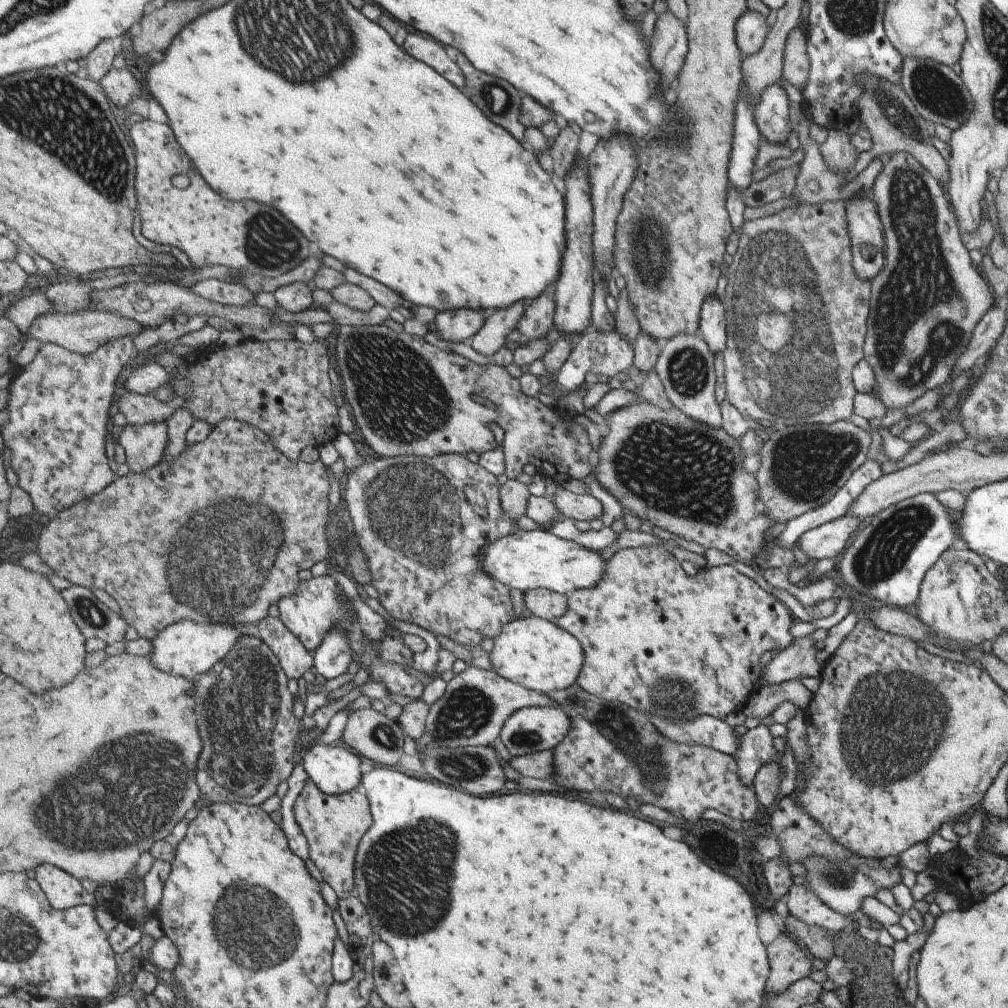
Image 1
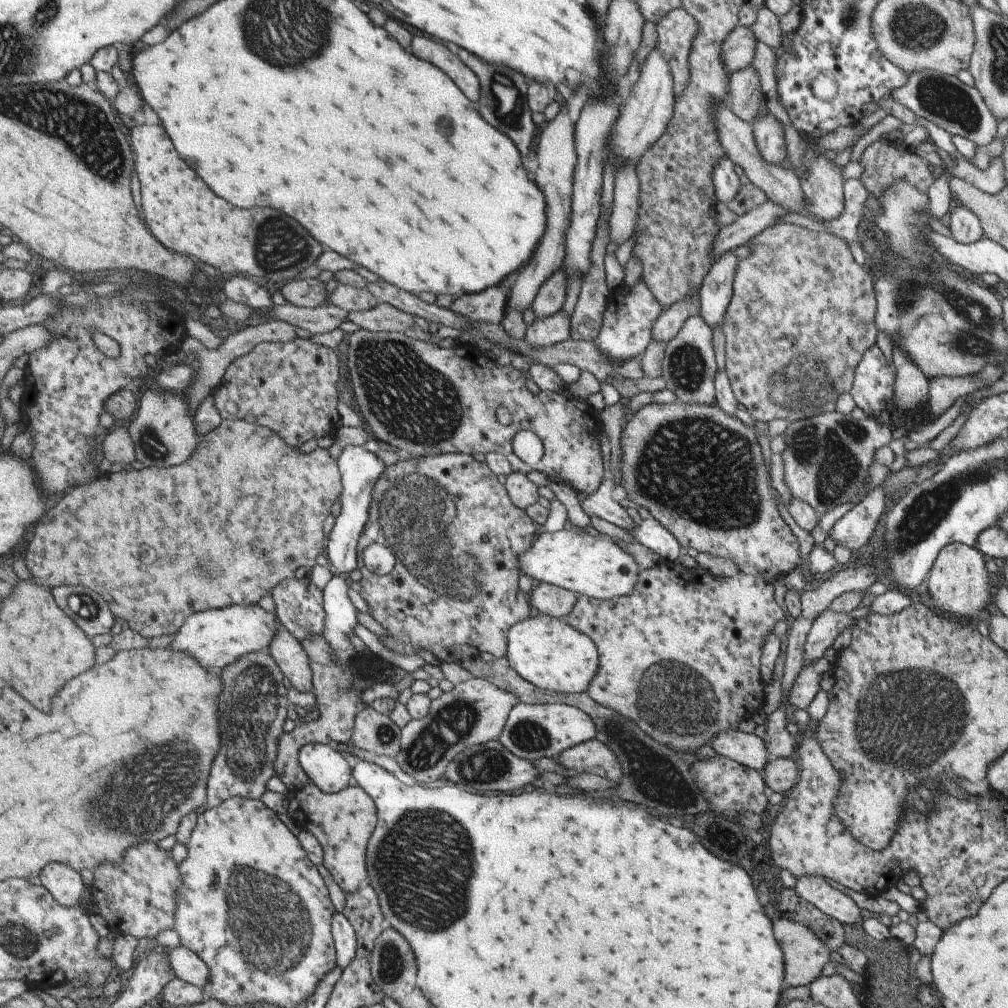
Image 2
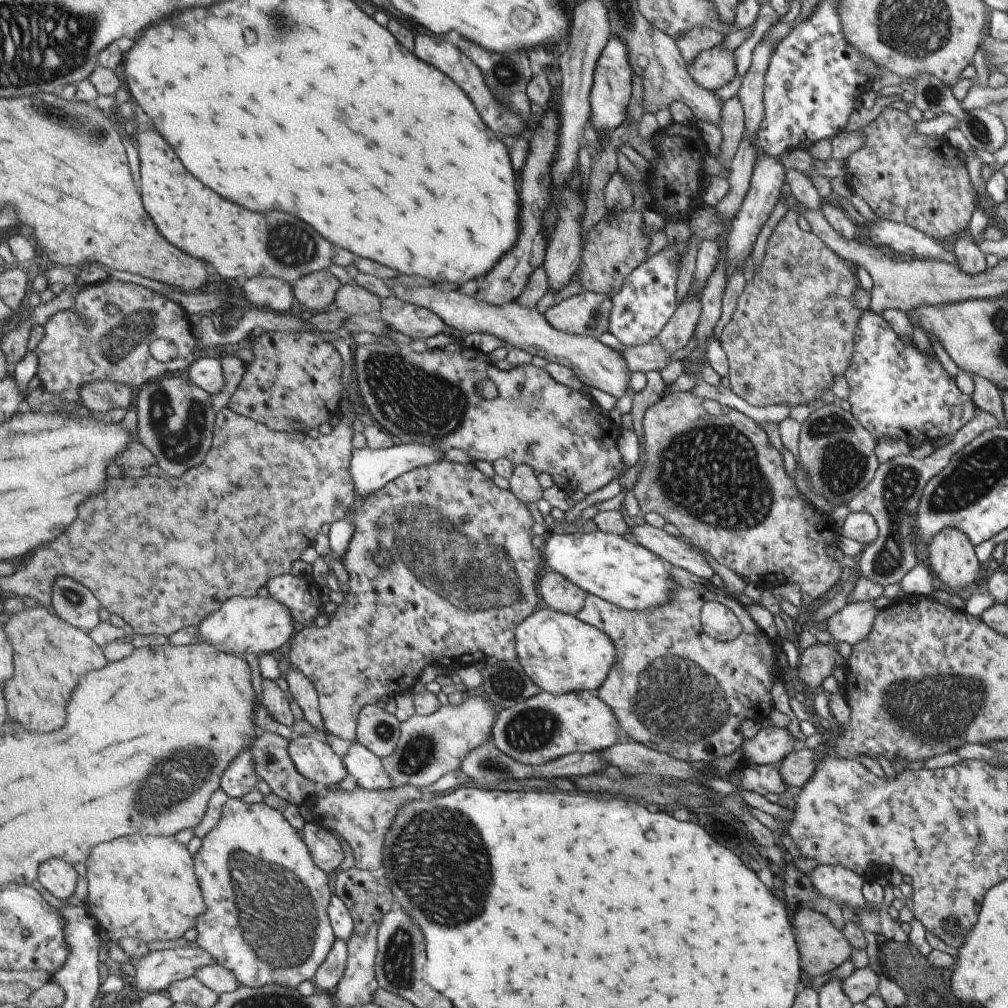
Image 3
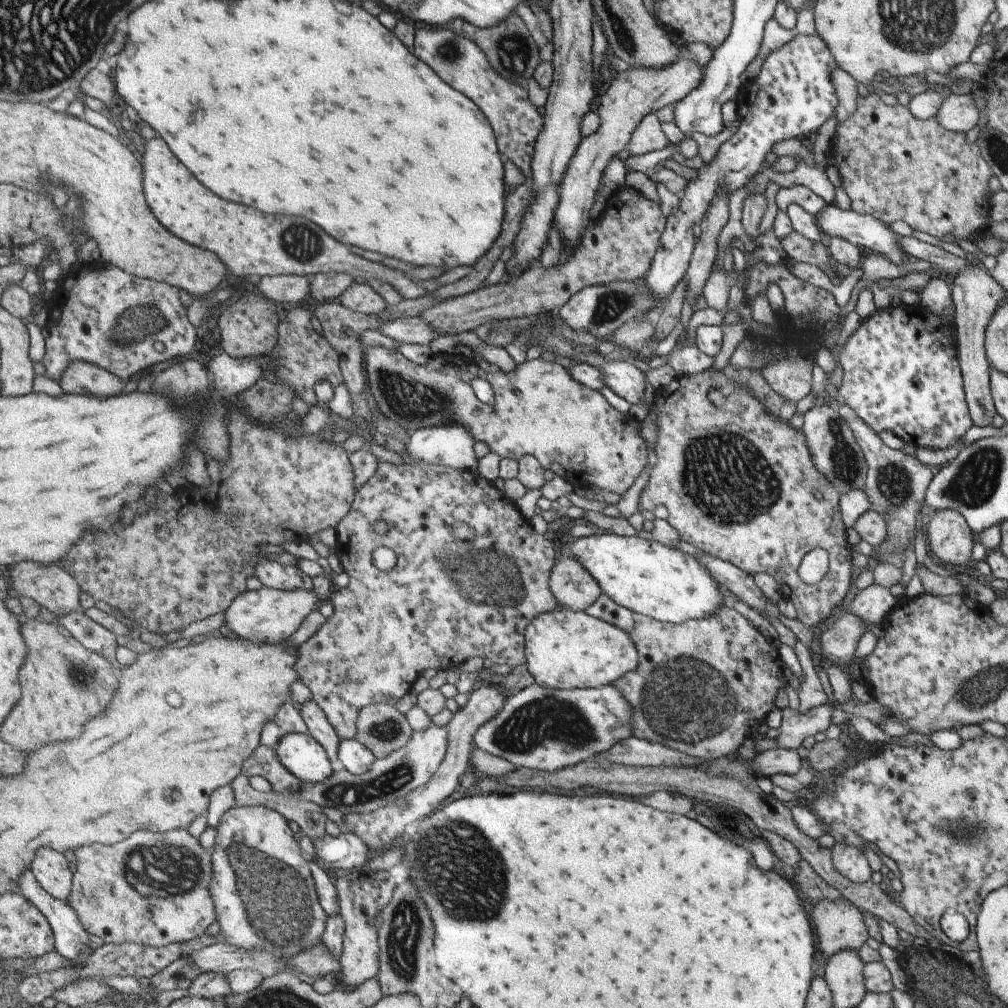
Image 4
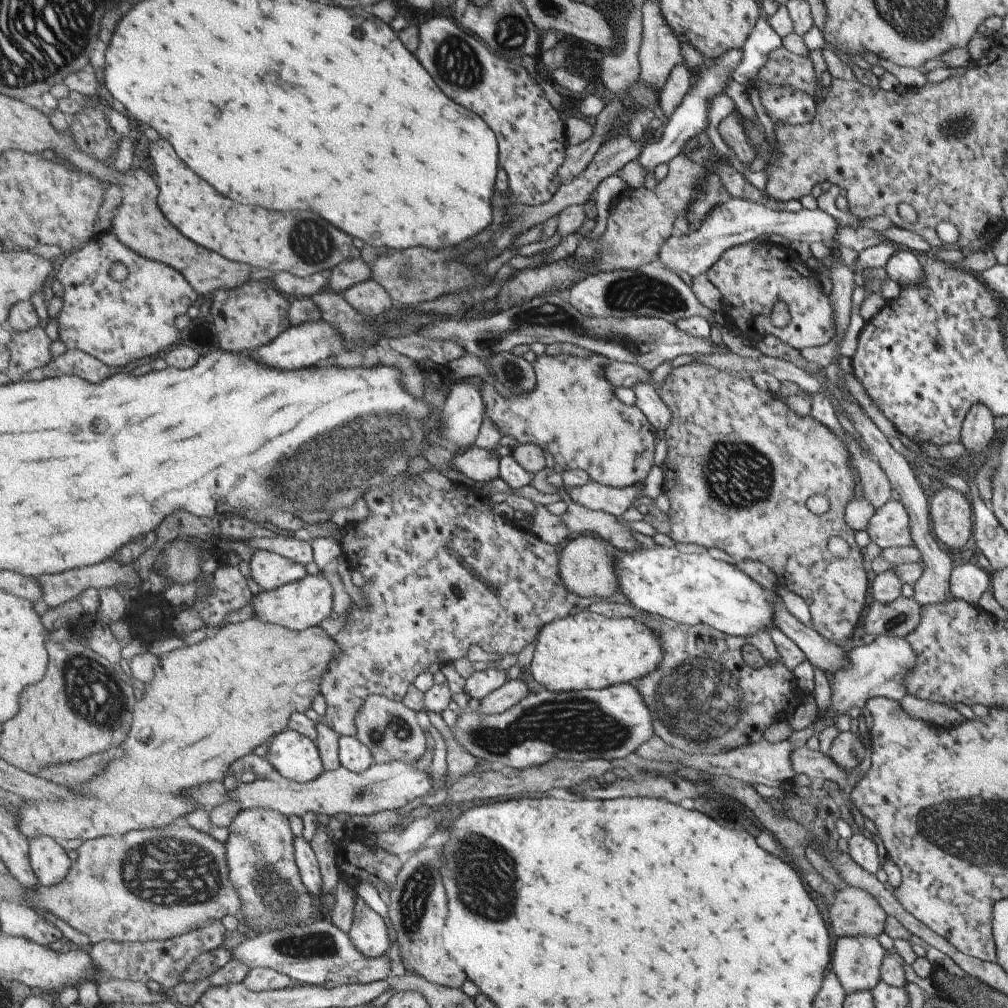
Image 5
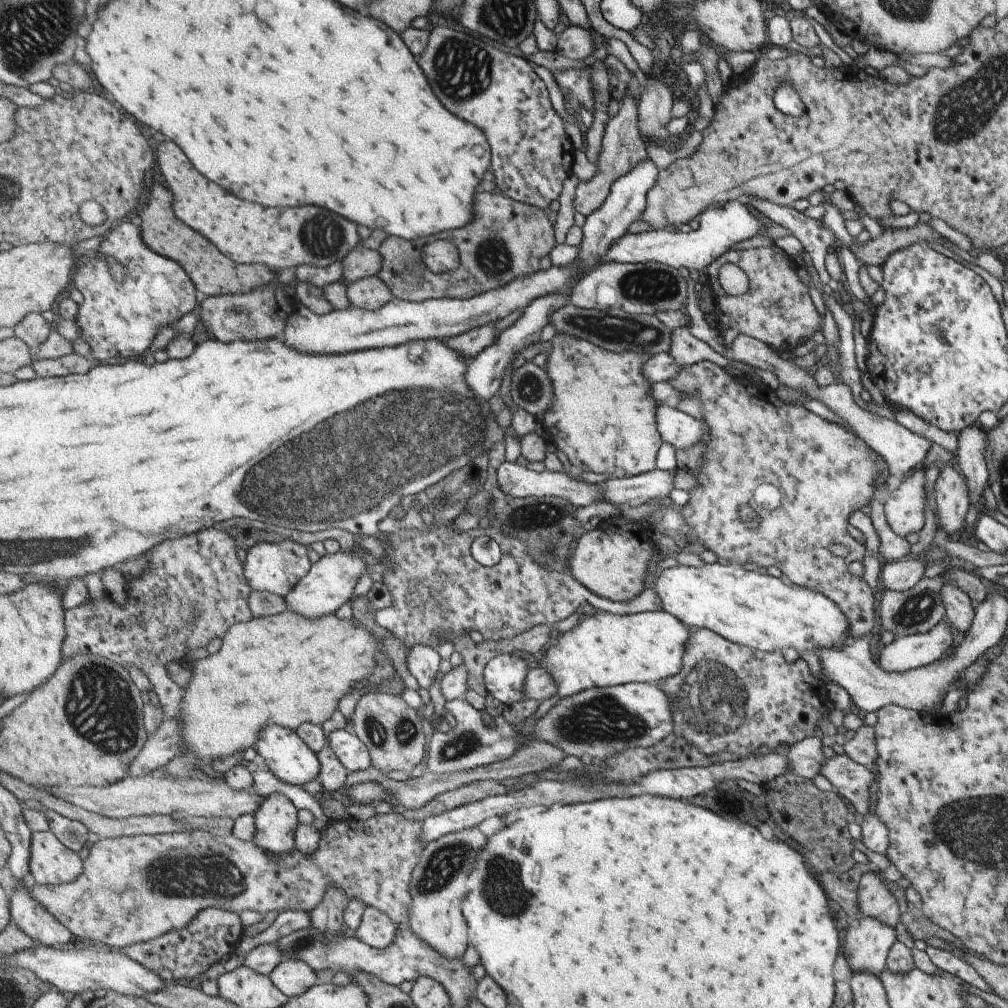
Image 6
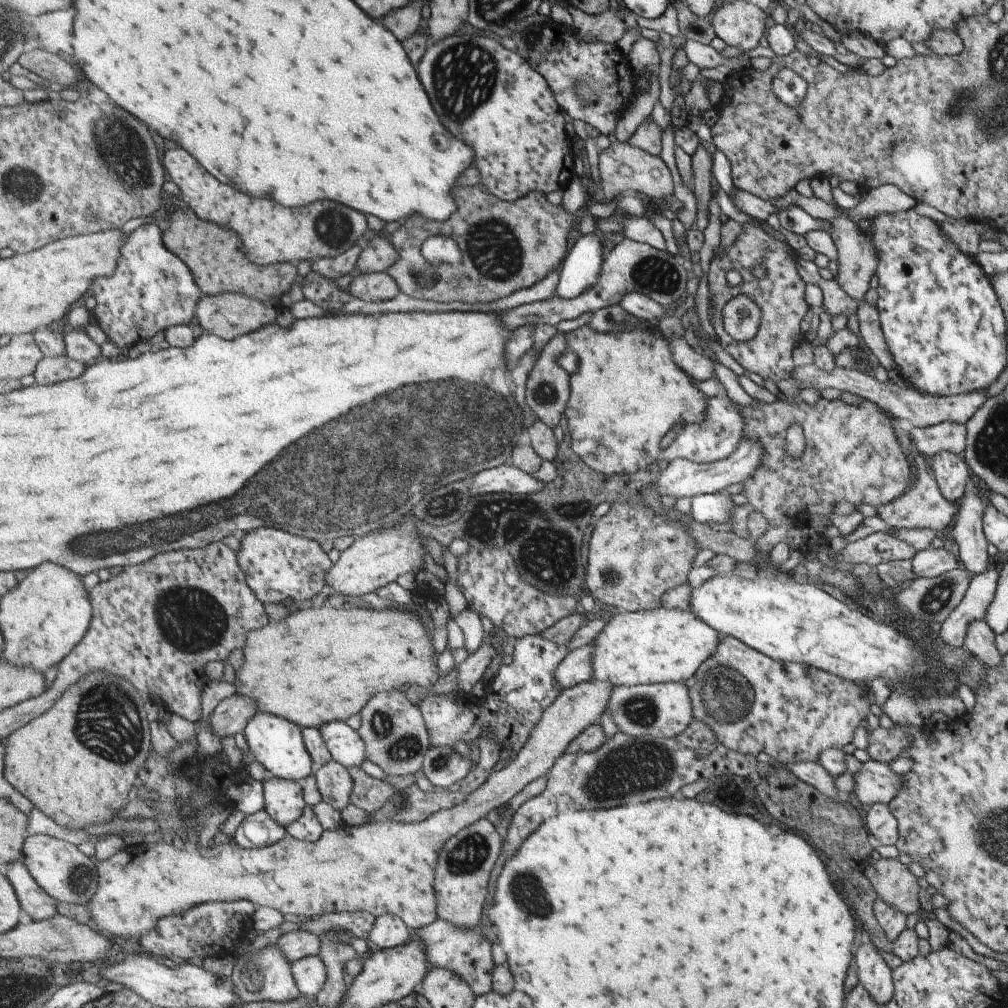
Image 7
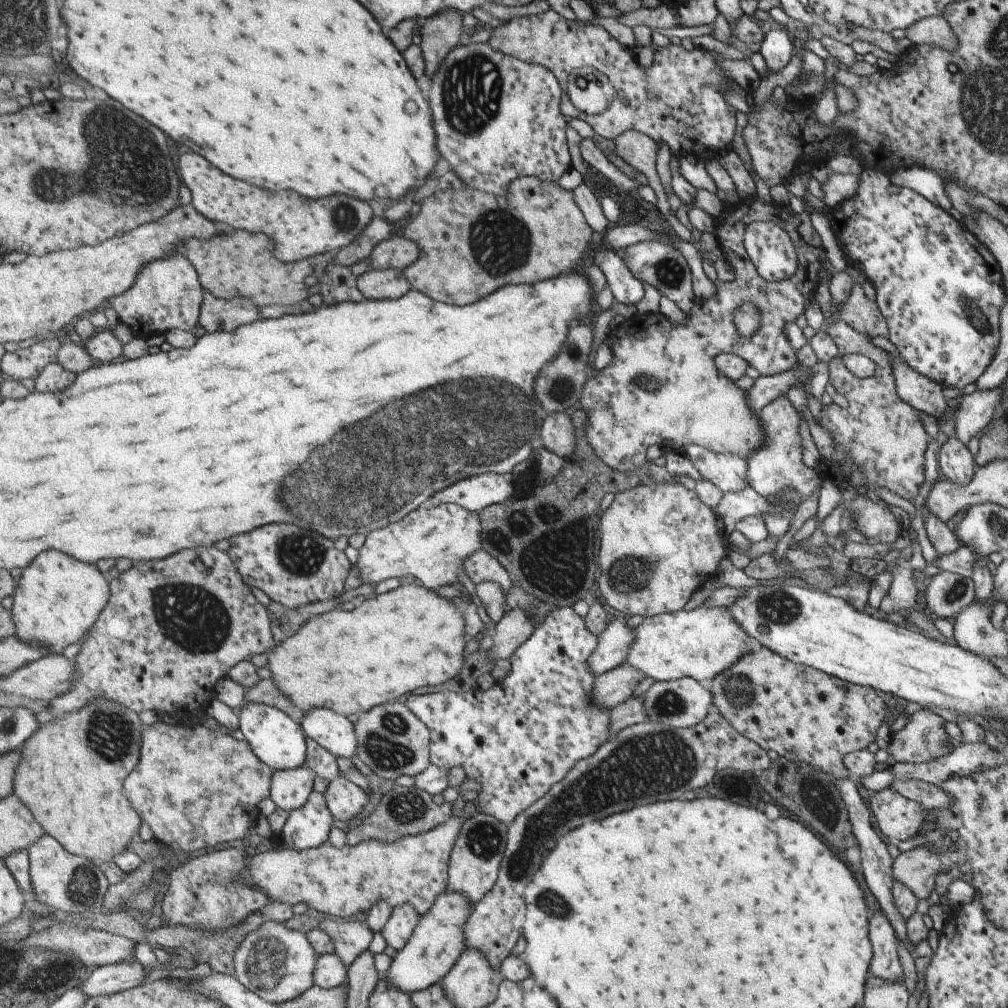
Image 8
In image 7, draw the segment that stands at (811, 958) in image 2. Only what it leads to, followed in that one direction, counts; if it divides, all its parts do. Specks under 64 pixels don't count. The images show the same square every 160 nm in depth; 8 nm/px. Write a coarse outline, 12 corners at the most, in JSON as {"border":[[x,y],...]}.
{"border":[[903,858],[865,864],[877,897],[907,915],[919,912],[917,879]]}

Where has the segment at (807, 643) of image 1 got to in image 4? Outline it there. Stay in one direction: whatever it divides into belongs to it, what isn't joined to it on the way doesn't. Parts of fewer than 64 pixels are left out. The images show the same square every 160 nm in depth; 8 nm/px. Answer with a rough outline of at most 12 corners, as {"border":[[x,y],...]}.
{"border":[[872,583],[854,596],[849,613],[874,630],[896,603]]}

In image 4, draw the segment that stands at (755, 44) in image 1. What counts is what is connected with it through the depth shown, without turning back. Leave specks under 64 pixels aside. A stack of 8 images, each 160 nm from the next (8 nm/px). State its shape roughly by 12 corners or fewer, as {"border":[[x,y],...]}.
{"border":[[687,58],[621,71],[601,126],[564,175],[556,225],[572,254],[604,172],[649,112],[698,87]]}

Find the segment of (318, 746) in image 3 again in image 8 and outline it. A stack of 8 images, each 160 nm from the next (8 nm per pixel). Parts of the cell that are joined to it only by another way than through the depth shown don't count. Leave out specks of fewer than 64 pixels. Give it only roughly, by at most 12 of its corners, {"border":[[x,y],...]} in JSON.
{"border":[[249,701],[240,730],[275,771],[307,760],[303,725],[280,708]]}

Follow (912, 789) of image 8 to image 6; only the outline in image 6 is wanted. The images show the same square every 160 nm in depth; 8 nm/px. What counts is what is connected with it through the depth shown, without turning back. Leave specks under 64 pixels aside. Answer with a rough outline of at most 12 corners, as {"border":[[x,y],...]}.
{"border":[[845,755],[824,761],[820,774],[851,802],[867,811],[876,776]]}

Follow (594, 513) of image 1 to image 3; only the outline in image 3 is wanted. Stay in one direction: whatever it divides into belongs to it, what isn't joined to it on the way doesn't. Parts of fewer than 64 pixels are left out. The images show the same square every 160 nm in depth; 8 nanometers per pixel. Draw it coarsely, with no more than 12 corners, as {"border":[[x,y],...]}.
{"border":[[655,525],[635,540],[673,567],[709,579],[711,566],[689,541]]}

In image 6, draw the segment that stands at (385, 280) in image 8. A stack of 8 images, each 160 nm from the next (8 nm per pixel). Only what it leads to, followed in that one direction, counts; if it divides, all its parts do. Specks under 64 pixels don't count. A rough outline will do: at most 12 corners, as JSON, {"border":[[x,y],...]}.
{"border":[[379,276],[348,284],[355,307],[374,311],[395,300]]}

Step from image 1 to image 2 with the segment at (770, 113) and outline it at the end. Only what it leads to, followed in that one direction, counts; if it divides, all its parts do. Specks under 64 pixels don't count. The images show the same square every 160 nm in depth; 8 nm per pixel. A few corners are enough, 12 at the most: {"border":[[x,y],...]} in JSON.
{"border":[[755,116],[750,124],[760,157],[781,164],[786,144],[778,118]]}

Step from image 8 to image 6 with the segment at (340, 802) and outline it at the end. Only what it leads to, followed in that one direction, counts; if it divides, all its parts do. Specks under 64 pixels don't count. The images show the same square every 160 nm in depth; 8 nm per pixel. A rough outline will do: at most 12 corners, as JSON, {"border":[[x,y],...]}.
{"border":[[329,746],[318,752],[318,780],[335,795],[351,772]]}

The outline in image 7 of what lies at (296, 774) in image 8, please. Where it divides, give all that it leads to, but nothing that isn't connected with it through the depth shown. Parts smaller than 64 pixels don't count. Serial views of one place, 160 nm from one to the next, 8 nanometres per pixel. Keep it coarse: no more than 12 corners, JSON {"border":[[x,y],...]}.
{"border":[[264,781],[266,811],[286,828],[308,808],[300,781]]}

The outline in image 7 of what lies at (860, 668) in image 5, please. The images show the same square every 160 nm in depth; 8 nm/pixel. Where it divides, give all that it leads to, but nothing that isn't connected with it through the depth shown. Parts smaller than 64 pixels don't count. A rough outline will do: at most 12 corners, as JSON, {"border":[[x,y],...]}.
{"border":[[990,565],[969,581],[939,639],[964,646],[970,622],[983,621],[998,571]]}

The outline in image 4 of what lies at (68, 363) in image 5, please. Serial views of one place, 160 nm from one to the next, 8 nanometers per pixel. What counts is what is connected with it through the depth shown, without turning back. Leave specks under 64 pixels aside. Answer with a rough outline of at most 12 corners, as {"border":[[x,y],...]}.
{"border":[[73,361],[65,393],[113,396],[125,381],[91,361]]}

